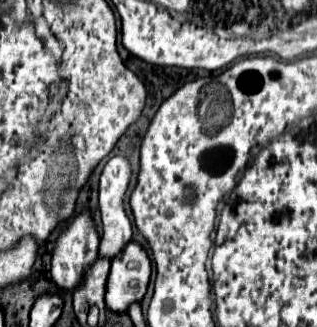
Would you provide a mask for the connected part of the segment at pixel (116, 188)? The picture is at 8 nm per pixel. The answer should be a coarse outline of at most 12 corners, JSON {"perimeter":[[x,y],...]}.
{"perimeter":[[113,155],[99,183],[99,255],[113,259],[131,239],[123,199],[131,163]]}

